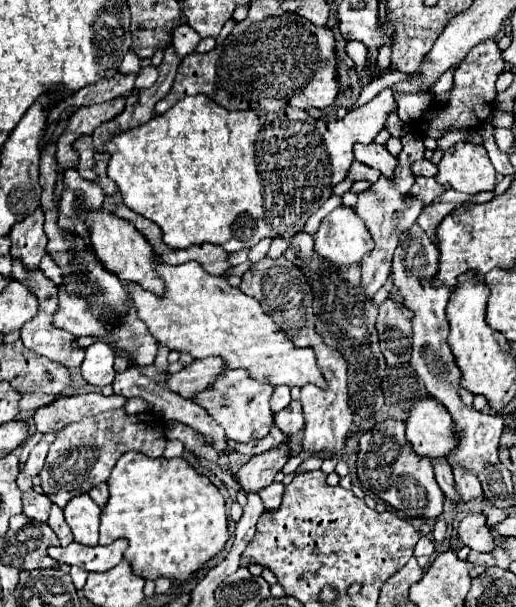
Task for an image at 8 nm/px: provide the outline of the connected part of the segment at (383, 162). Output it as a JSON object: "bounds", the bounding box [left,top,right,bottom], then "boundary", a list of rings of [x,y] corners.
{"bounds":[353,143,396,177],"boundary":[[[356,143],[353,147],[354,157],[368,165],[368,167],[374,167],[378,169],[384,177],[394,177],[394,167],[396,167],[396,157],[390,155],[386,151],[384,145],[378,145],[378,143],[370,143],[364,145],[362,143]]]}

